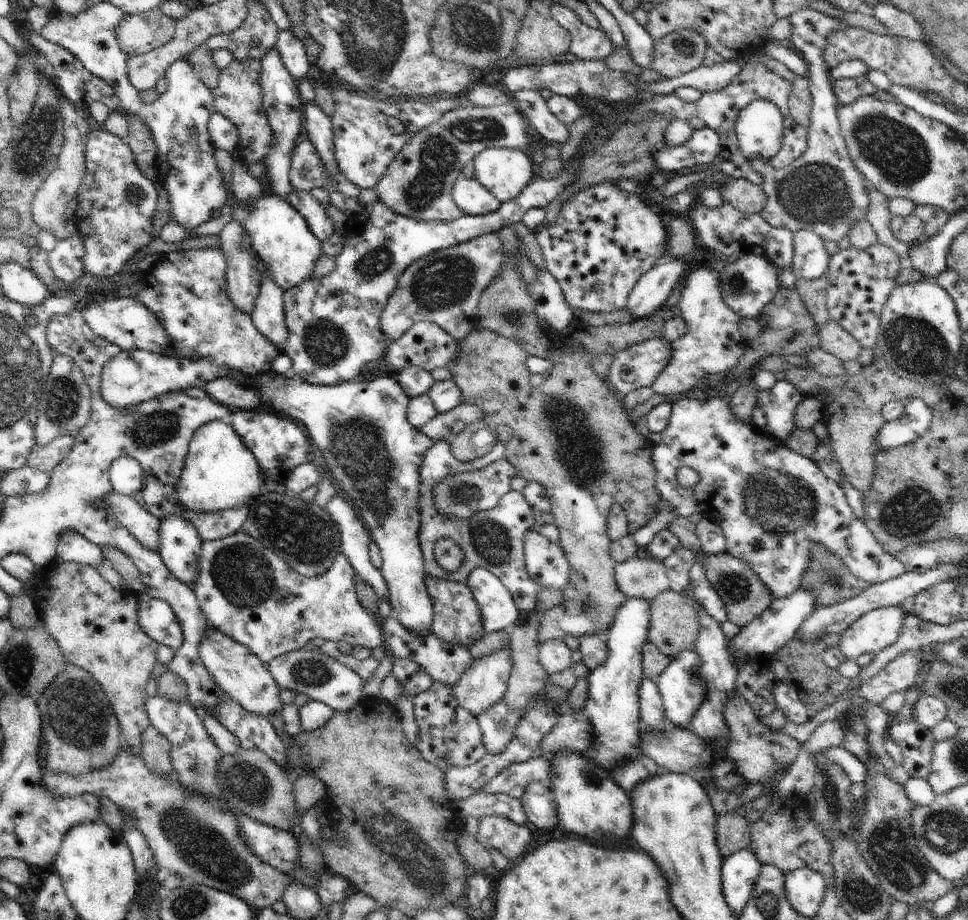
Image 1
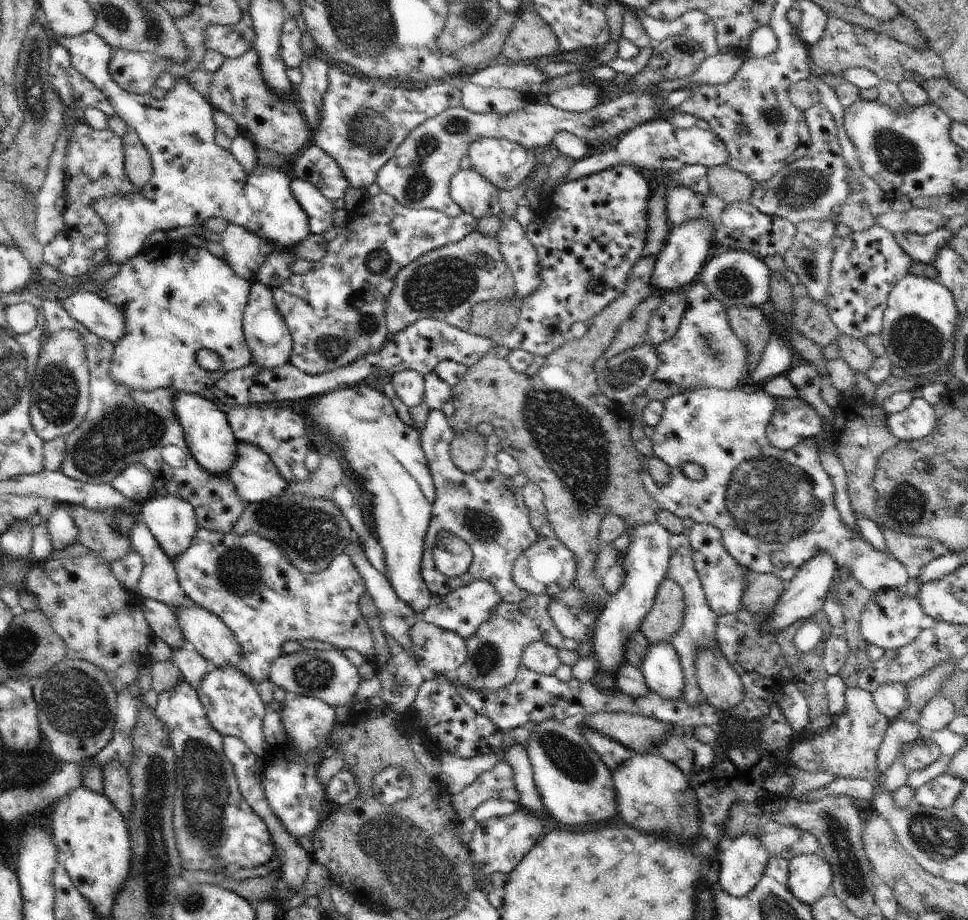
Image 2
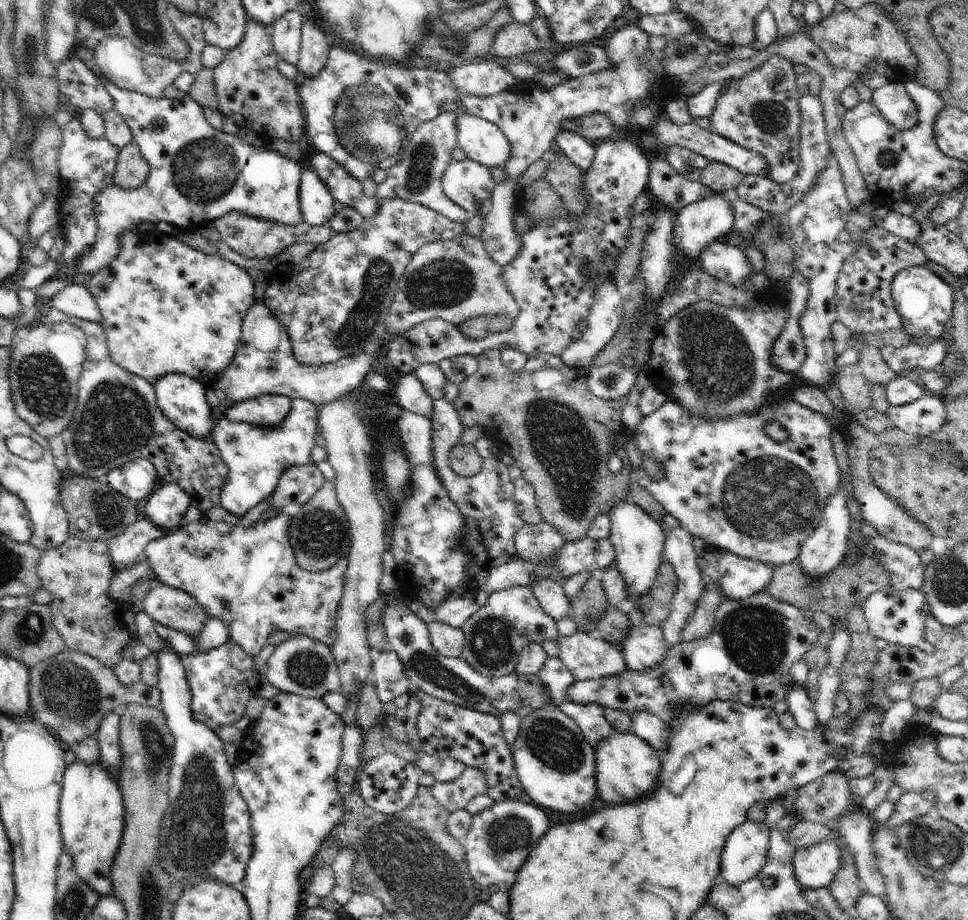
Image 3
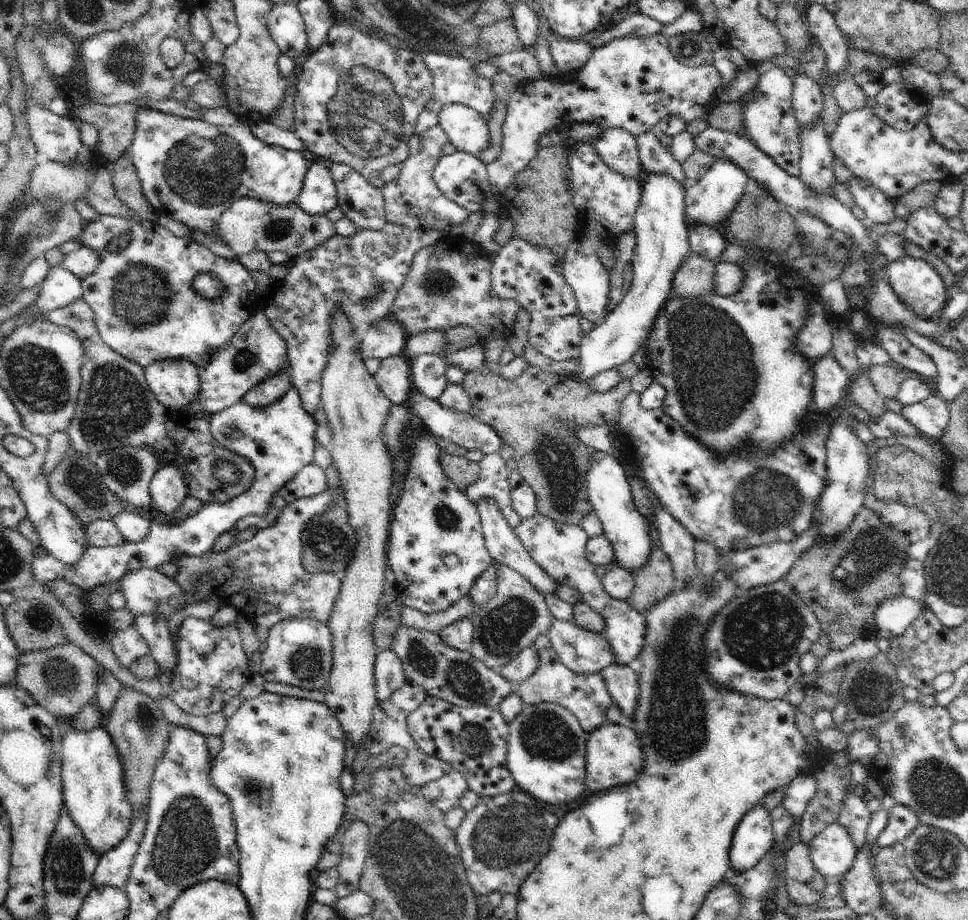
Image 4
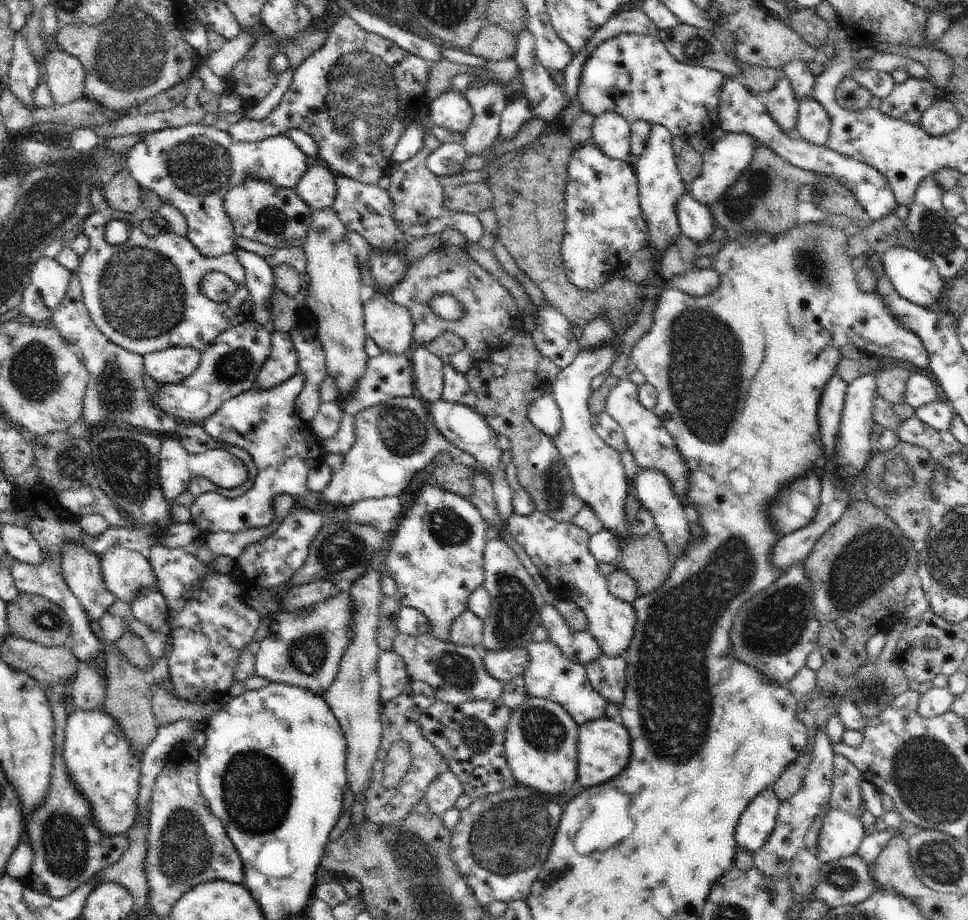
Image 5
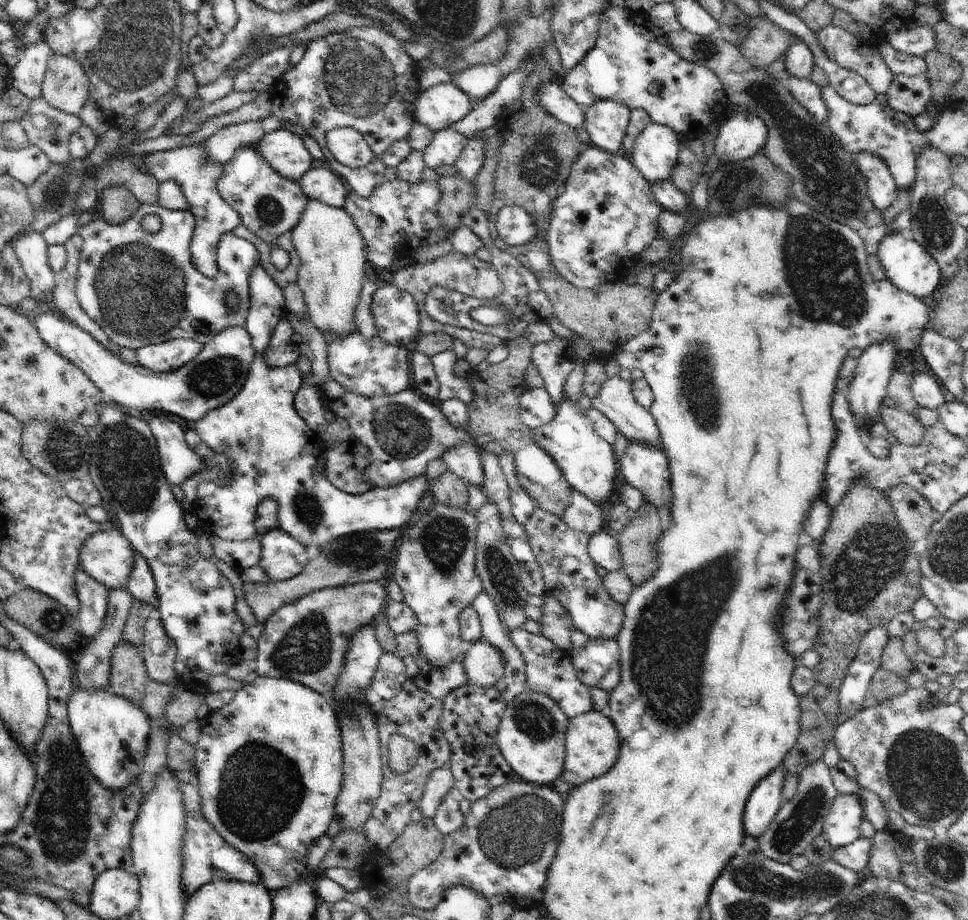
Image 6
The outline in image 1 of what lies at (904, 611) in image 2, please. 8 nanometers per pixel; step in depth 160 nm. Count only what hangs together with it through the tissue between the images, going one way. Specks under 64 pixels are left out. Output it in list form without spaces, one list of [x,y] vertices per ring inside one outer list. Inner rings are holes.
[[[900,606],[880,607],[864,613],[841,634],[838,644],[846,659],[856,661],[860,654],[878,654],[894,644],[902,630],[905,617]]]

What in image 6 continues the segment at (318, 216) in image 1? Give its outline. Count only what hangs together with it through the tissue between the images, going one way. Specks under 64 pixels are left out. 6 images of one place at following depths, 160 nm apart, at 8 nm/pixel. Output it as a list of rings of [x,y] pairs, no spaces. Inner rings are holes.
[[[310,168],[299,181],[309,200],[318,200],[327,206],[344,208],[349,189],[342,179],[328,168]]]

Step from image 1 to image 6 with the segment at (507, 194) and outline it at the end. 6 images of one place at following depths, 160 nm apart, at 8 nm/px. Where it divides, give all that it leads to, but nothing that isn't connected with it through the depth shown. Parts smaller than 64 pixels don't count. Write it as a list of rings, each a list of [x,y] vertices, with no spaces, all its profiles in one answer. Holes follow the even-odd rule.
[[[440,82],[416,96],[415,121],[436,133],[466,117],[472,109],[468,96],[451,82]]]

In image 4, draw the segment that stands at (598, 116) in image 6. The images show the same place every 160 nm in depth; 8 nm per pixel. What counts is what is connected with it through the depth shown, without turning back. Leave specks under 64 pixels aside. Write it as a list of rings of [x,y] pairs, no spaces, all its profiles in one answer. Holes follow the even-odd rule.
[[[609,128],[600,133],[599,138],[593,142],[593,147],[614,172],[638,180],[643,166],[637,137],[633,134],[623,128]]]

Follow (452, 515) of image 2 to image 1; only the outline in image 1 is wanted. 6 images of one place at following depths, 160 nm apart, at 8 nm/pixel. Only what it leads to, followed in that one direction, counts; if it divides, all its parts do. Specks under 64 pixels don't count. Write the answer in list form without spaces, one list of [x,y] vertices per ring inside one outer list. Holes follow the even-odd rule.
[[[433,441],[435,443],[426,451],[419,470],[419,488],[425,493],[428,493],[432,485],[437,485],[437,482],[445,476],[474,472],[487,467],[490,463],[507,458],[507,444],[502,441],[498,441],[488,454],[470,462],[457,460],[451,453],[448,441]],[[510,491],[506,493],[491,511],[476,513],[470,521],[458,521],[457,517],[442,519],[436,509],[427,504],[420,508],[420,532],[418,535],[423,554],[423,565],[427,575],[439,579],[466,583],[471,572],[477,568],[491,572],[510,591],[519,611],[532,611],[535,608],[541,586],[534,582],[525,567],[524,535],[533,529],[535,520],[532,508],[523,493]],[[440,539],[452,539],[464,553],[463,563],[454,572],[443,569],[434,556],[436,543]]]

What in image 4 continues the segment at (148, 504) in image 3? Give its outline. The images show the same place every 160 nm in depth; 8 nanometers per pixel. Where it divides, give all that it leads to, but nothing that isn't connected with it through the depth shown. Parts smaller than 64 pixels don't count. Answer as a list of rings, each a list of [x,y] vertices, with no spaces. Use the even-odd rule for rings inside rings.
[[[174,464],[160,466],[149,482],[149,491],[152,497],[151,510],[165,515],[176,512],[189,493],[187,480]]]

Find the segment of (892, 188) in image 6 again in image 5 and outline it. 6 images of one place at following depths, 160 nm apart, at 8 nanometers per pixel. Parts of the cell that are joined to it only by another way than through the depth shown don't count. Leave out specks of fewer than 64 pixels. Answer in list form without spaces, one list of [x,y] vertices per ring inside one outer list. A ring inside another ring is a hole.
[[[725,77],[722,92],[719,94],[718,110],[718,123],[727,133],[748,133],[755,137],[759,144],[769,146],[791,165],[839,180],[840,184],[854,193],[860,206],[873,221],[895,212],[897,202],[892,187],[878,169],[854,158],[842,156],[826,146],[817,147],[797,136],[788,136],[769,115],[765,104],[750,94],[738,77]]]

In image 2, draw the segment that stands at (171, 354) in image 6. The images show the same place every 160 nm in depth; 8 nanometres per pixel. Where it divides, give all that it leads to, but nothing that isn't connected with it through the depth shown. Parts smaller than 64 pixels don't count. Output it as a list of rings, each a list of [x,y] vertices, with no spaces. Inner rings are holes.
[[[184,391],[175,392],[173,409],[184,429],[186,448],[188,448],[193,459],[212,476],[229,476],[229,472],[237,459],[239,442],[230,428],[227,414],[220,411],[212,400]]]

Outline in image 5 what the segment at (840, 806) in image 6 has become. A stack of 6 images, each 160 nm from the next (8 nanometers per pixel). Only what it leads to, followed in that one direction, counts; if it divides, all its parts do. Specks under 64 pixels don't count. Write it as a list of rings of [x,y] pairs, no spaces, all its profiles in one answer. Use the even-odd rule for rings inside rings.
[[[833,806],[823,820],[815,855],[822,865],[853,855],[865,834],[860,815],[853,815]]]

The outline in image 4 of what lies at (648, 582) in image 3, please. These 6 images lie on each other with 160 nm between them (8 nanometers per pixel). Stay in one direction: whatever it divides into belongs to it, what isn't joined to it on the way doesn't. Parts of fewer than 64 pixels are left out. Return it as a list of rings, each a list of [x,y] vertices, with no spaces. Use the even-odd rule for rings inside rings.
[[[597,451],[587,471],[587,493],[589,501],[603,526],[603,535],[612,543],[615,565],[636,572],[648,564],[653,549],[650,536],[651,519],[638,512],[625,467],[614,456]]]

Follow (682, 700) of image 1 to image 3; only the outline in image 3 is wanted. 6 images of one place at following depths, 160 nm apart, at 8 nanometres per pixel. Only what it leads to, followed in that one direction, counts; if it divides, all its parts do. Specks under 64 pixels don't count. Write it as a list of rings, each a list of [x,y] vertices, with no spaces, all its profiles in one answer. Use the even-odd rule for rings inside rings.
[[[630,626],[619,649],[629,670],[644,672],[646,668],[654,668],[654,664],[658,666],[666,658],[669,647],[660,627]]]

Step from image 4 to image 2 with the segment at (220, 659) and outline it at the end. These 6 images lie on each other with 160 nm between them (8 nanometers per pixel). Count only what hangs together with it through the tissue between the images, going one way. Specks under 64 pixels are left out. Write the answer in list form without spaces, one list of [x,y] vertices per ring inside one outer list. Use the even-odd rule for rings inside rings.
[[[146,597],[141,598],[141,603],[148,626],[154,636],[161,638],[172,649],[188,646],[178,624],[177,614],[171,606]],[[226,667],[207,673],[197,692],[199,701],[205,708],[210,724],[223,737],[230,735],[238,737],[257,756],[264,757],[272,748],[262,731],[262,722],[267,713],[266,706],[258,694],[257,684],[241,670]]]

